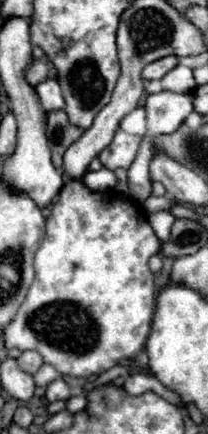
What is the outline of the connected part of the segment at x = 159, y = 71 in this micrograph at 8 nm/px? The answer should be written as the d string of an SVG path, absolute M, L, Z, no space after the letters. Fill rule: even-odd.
M163 57L163 59L157 59L157 61L153 61L153 63L149 63L143 71L141 71L141 75L143 75L143 79L161 79L167 71L171 71L175 65L177 65L177 57Z

